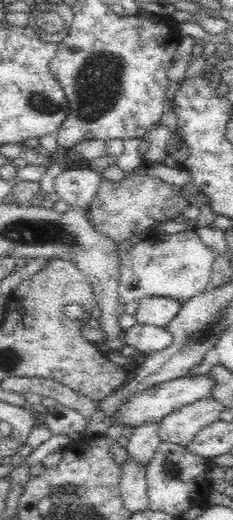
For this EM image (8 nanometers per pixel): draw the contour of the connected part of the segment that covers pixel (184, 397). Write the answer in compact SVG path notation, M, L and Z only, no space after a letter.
M208 372L201 374L194 374L193 376L182 376L178 379L171 379L170 381L164 383L158 383L138 395L134 395L130 401L126 401L118 413L114 413L113 417L117 417L117 422L120 426L125 423L130 423L135 427L138 424L144 423L145 421L151 422L152 420L160 421L166 415L180 409L180 407L186 407L187 405L192 405L196 401L204 398L212 398L212 389L216 385L216 380L214 376L210 376Z

